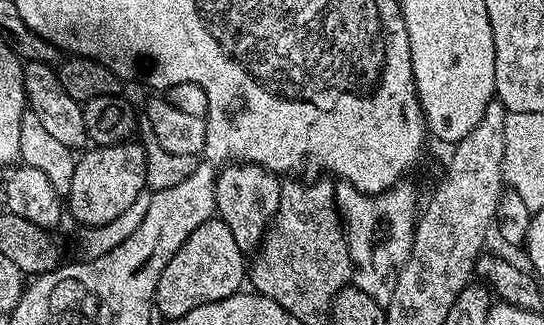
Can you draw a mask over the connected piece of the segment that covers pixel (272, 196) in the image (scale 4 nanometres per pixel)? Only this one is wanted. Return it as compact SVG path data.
M235 163L222 166L217 173L213 200L217 206L216 214L231 229L235 245L246 253L256 252L260 247L269 224L277 216L282 180L274 172L254 163Z

